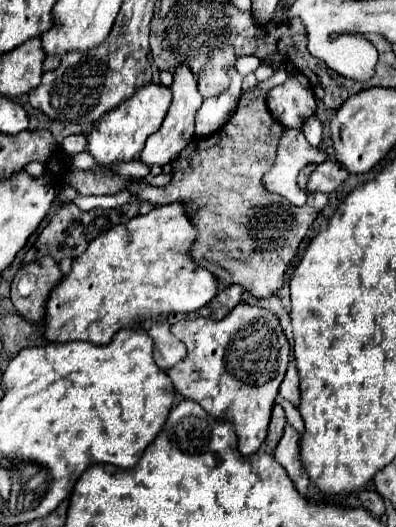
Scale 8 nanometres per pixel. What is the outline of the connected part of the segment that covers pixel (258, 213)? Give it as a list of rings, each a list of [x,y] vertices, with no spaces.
[[[252,88],[240,96],[238,108],[224,124],[220,130],[214,134],[190,142],[176,158],[172,158],[172,180],[170,184],[158,188],[150,186],[144,182],[130,182],[128,190],[140,198],[146,200],[154,206],[164,206],[172,202],[180,202],[186,206],[186,214],[194,228],[198,230],[196,240],[190,248],[190,258],[198,264],[204,266],[208,272],[216,276],[218,282],[224,286],[230,284],[240,284],[244,286],[250,294],[256,298],[266,298],[282,288],[284,282],[284,272],[290,264],[290,260],[296,256],[300,242],[304,240],[308,228],[316,220],[316,216],[322,212],[322,208],[328,204],[328,196],[320,192],[306,192],[308,200],[304,206],[292,206],[286,198],[280,198],[278,194],[272,194],[264,190],[262,186],[262,176],[270,170],[276,158],[276,148],[278,148],[278,138],[282,134],[284,126],[272,118],[266,106],[266,96],[258,88]]]

